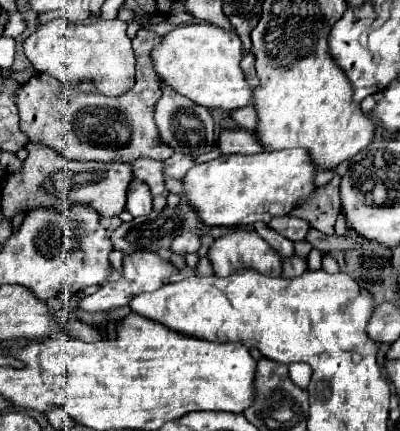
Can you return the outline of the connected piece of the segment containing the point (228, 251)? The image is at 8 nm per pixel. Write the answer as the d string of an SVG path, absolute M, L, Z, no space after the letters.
M236 229L216 239L208 251L214 275L228 277L238 269L252 267L264 275L282 273L282 257L256 231Z

